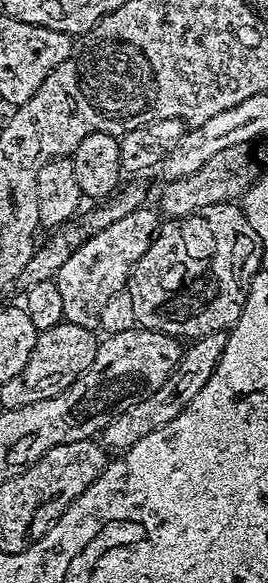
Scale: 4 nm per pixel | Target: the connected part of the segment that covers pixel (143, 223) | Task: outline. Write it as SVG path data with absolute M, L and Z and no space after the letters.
M147 209L134 210L129 212L129 216L109 224L105 232L97 232L85 240L85 244L78 246L69 260L61 264L53 281L57 284L57 292L61 292L63 321L79 324L81 328L98 327L101 308L105 308L113 296L124 293L131 269L141 256L145 256L161 225L160 215L154 209Z

